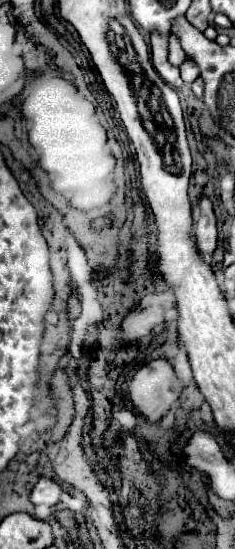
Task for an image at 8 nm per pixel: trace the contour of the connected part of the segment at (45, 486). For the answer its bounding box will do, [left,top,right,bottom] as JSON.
[31,478,65,506]

